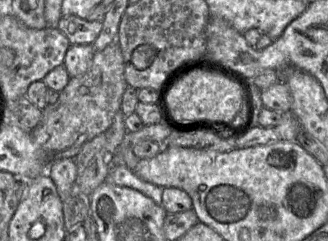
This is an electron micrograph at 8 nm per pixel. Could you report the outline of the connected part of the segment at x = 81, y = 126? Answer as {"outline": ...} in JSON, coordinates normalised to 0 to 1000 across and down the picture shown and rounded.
{"outline":[[[354,158],[314,212],[290,220],[280,266],[262,303],[213,328],[204,357],[183,378],[174,423],[146,432],[128,452],[128,490],[95,539],[95,560],[131,631],[137,668],[165,672],[177,660],[226,656],[262,593],[335,527],[351,473],[369,456],[375,390],[390,361],[378,299],[378,245]]]}

